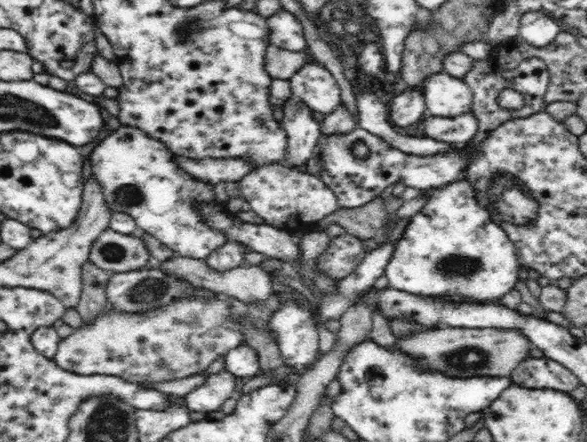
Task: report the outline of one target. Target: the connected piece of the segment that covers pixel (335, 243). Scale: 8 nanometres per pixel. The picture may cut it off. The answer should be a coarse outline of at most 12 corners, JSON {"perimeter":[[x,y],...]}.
{"perimeter":[[359,238],[331,240],[315,270],[349,277],[367,254]]}

